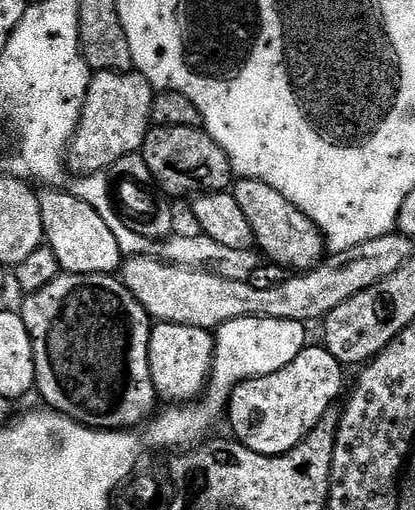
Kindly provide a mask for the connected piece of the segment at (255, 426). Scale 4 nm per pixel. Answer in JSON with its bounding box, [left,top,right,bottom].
[227,346,345,456]

